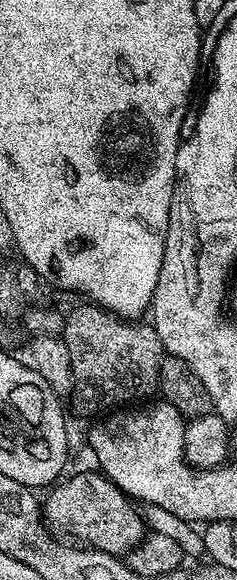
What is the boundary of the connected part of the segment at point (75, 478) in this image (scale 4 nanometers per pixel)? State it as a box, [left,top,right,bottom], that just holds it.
[43,471,146,555]

